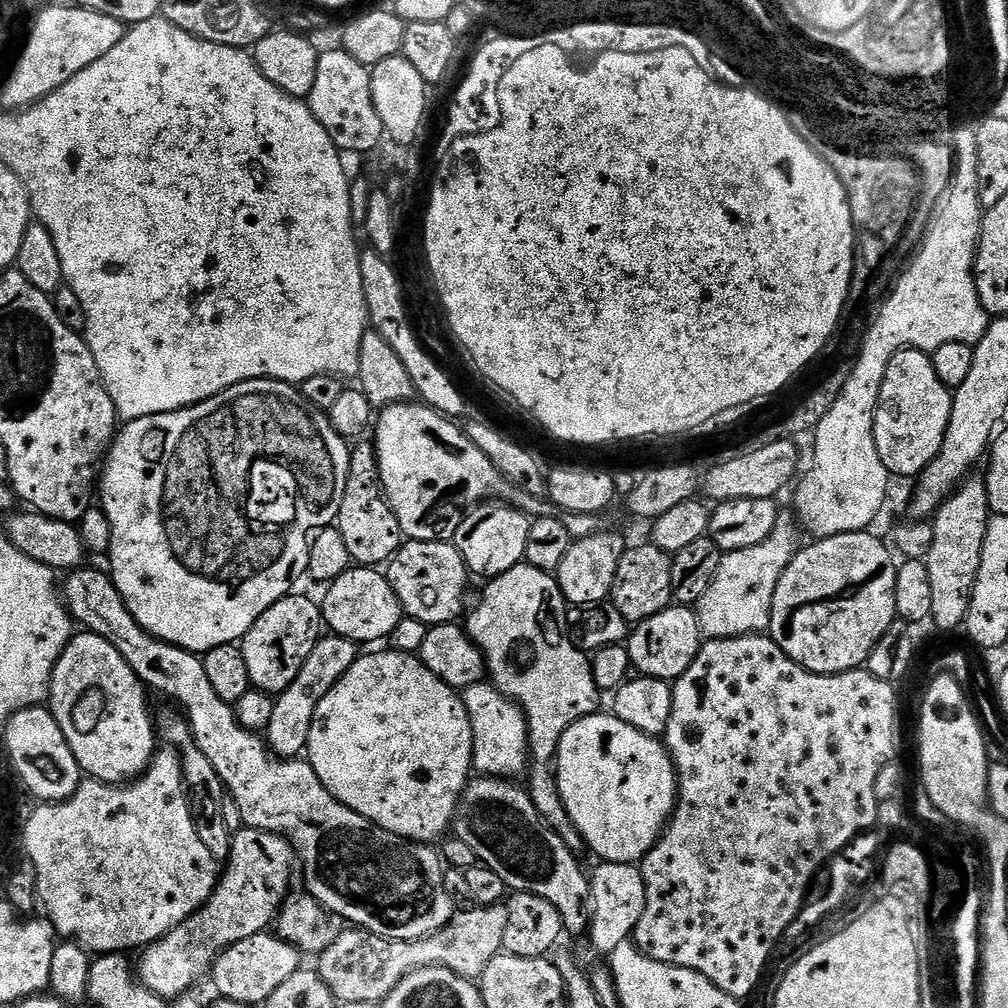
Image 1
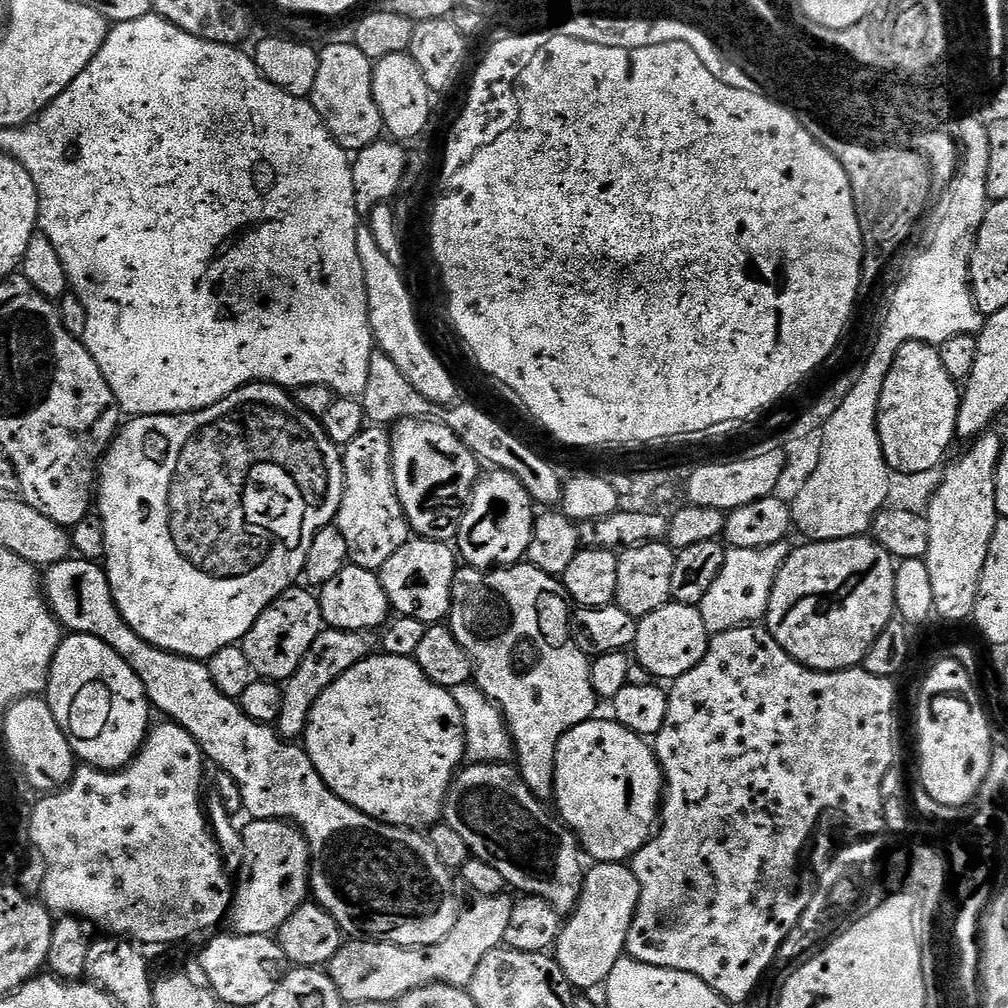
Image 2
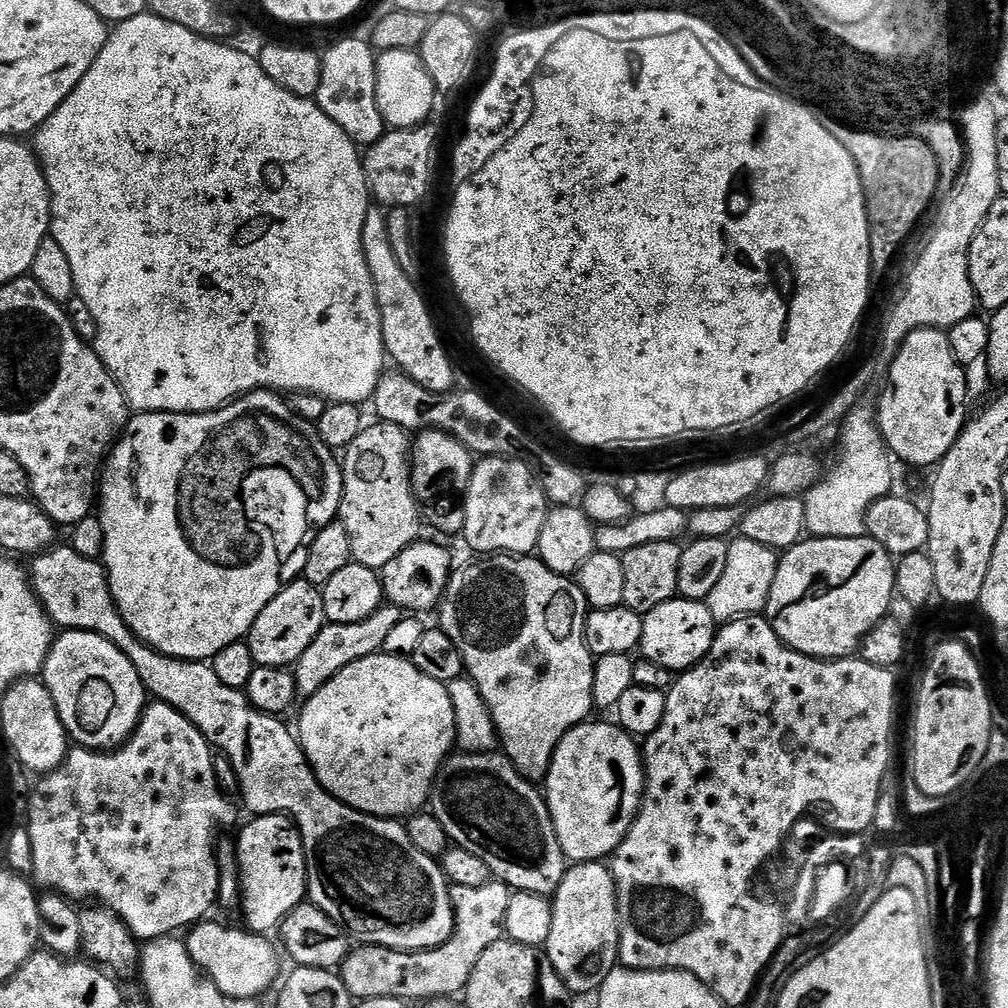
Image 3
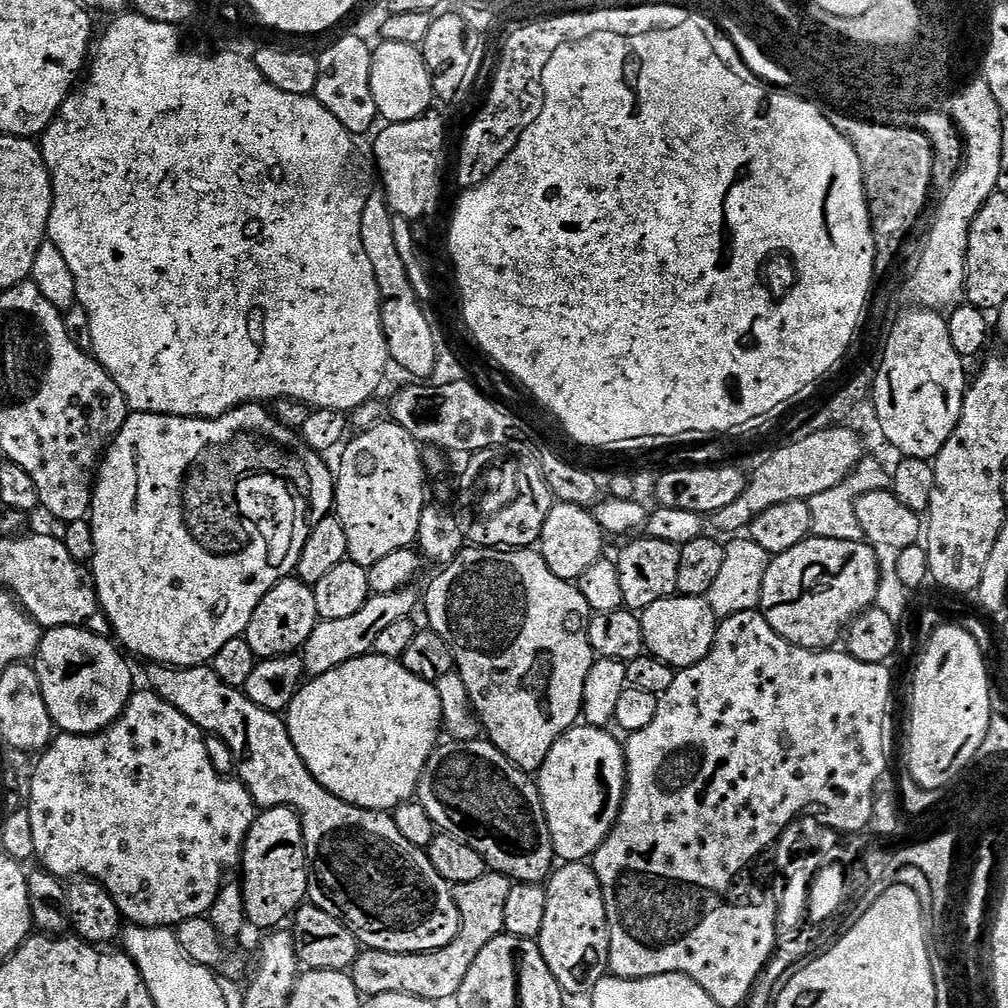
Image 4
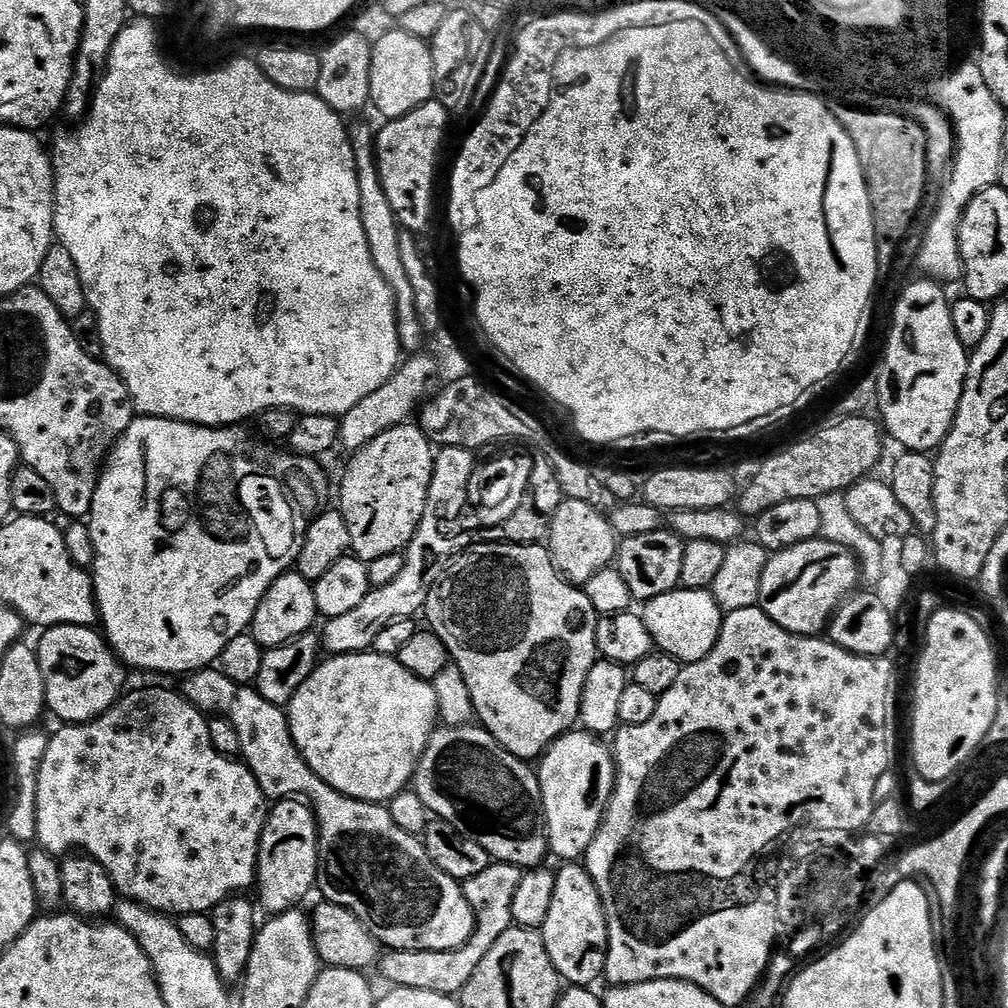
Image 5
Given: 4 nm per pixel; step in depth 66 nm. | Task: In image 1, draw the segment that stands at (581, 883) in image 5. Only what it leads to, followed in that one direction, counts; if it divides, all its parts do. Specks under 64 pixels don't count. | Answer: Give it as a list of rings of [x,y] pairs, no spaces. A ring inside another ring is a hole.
[[[597,863],[596,873],[590,876],[592,886],[592,918],[590,937],[598,951],[611,954],[619,944],[625,943],[635,933],[638,918],[646,910],[646,882],[644,873],[636,864]]]

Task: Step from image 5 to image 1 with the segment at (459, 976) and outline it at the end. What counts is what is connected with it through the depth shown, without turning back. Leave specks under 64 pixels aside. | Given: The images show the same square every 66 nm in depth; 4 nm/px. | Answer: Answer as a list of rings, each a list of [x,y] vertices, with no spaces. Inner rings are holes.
[[[503,903],[490,908],[472,906],[469,909],[469,912],[457,911],[445,928],[422,940],[387,940],[363,930],[347,930],[341,936],[340,933],[333,935],[330,946],[318,956],[322,982],[326,982],[330,994],[341,1005],[366,1002],[369,1006],[376,1006],[413,968],[439,966],[470,981],[479,981],[486,966],[490,966],[495,956],[501,955],[508,909]]]

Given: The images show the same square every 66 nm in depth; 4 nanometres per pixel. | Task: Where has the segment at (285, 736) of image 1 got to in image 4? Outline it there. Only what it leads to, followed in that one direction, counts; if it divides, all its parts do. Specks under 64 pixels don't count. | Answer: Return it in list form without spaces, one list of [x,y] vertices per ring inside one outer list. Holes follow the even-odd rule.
[[[409,586],[401,588],[398,592],[390,594],[382,594],[381,596],[372,594],[362,606],[362,610],[358,610],[358,614],[350,614],[346,618],[334,618],[333,620],[321,620],[319,624],[314,626],[314,634],[310,634],[310,638],[304,643],[302,655],[304,658],[304,671],[309,677],[321,676],[326,674],[326,670],[334,670],[334,666],[338,666],[342,662],[350,662],[354,658],[362,658],[369,655],[375,649],[378,642],[378,634],[382,634],[382,630],[386,630],[386,626],[399,620],[407,620],[413,615],[412,611],[418,608],[418,592],[416,596],[415,587]]]

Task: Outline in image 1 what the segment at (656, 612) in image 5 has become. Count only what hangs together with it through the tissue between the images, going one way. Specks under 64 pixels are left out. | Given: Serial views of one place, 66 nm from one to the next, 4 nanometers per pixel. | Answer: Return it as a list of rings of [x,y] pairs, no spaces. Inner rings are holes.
[[[669,606],[654,614],[654,618],[646,618],[641,624],[635,625],[626,647],[632,666],[640,671],[641,676],[675,682],[682,674],[686,674],[686,670],[690,670],[694,658],[700,653],[701,643],[700,620],[695,611],[688,606]]]

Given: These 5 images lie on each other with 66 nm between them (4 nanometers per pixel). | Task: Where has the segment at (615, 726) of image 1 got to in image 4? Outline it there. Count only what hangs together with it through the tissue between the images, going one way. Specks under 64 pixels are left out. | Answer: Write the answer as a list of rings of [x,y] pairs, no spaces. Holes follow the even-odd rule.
[[[577,726],[572,728],[569,732],[564,732],[562,738],[558,738],[558,742],[554,742],[550,754],[546,754],[546,762],[540,767],[538,783],[540,785],[542,806],[546,814],[546,822],[550,826],[552,845],[554,846],[557,857],[559,857],[561,861],[584,862],[595,856],[597,850],[602,846],[602,842],[608,837],[610,830],[616,825],[616,820],[620,816],[620,808],[624,805],[624,790],[628,786],[628,763],[624,760],[624,744],[621,743],[621,741],[616,741],[610,733],[611,731],[591,726]]]

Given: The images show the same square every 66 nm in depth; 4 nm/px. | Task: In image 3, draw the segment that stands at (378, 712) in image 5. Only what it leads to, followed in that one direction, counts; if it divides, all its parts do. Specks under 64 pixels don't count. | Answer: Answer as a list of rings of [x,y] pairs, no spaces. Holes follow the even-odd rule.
[[[377,654],[358,658],[358,662],[350,662],[350,666],[338,670],[338,674],[334,674],[334,678],[330,678],[330,682],[326,682],[326,686],[322,686],[322,690],[307,697],[303,704],[304,709],[300,712],[300,732],[298,728],[300,748],[306,754],[308,765],[312,767],[312,772],[318,778],[318,782],[330,795],[354,810],[385,818],[407,818],[421,811],[429,803],[436,777],[440,775],[444,761],[456,748],[456,723],[454,722],[453,706],[450,702],[447,684],[422,674],[422,670],[418,670],[418,666],[414,666],[411,659]]]

